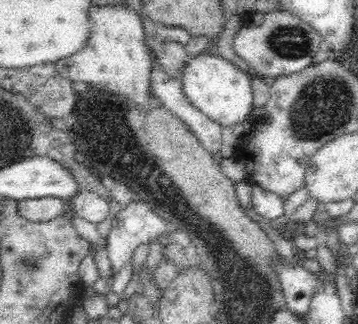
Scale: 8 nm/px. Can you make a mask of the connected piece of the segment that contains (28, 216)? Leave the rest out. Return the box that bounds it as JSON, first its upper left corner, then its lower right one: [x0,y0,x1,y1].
[16,197,67,223]

